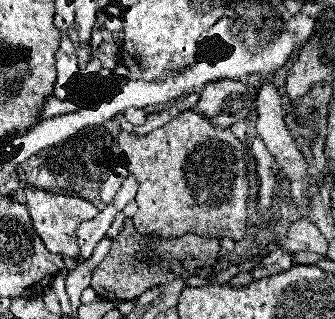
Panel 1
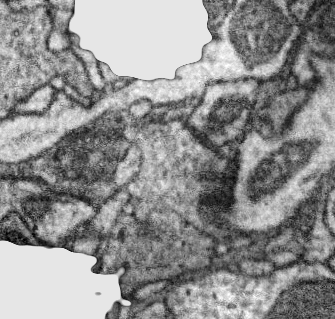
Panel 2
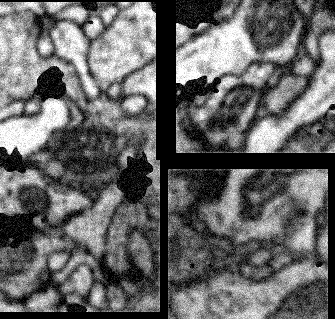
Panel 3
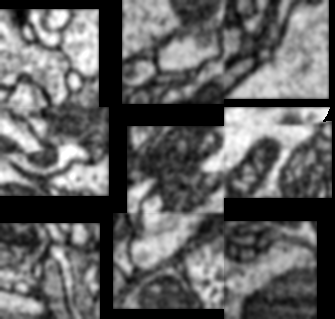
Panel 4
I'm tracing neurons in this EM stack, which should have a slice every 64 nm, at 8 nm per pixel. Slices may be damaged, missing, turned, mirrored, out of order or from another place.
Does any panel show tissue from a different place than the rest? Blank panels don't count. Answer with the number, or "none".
none

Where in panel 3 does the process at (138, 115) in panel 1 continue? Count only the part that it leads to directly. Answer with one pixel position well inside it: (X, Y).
(132, 105)

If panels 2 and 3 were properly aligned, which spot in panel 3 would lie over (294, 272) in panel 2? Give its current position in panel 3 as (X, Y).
(296, 273)

